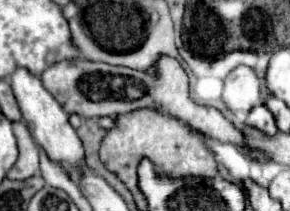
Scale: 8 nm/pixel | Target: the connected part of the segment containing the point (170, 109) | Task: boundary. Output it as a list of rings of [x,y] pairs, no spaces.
[[[160,56],[156,62],[156,68],[154,68],[154,74],[126,68],[126,66],[112,66],[106,62],[72,58],[72,60],[62,60],[62,62],[52,64],[48,70],[42,72],[40,80],[42,80],[44,88],[60,102],[60,106],[68,114],[78,114],[82,118],[104,118],[104,116],[128,114],[128,112],[140,110],[140,108],[154,108],[154,110],[160,110],[172,118],[186,122],[188,126],[192,126],[216,140],[244,146],[244,152],[250,154],[260,164],[270,162],[266,152],[246,144],[244,132],[238,130],[218,108],[200,106],[190,98],[188,74],[182,68],[182,64],[172,56]]]

